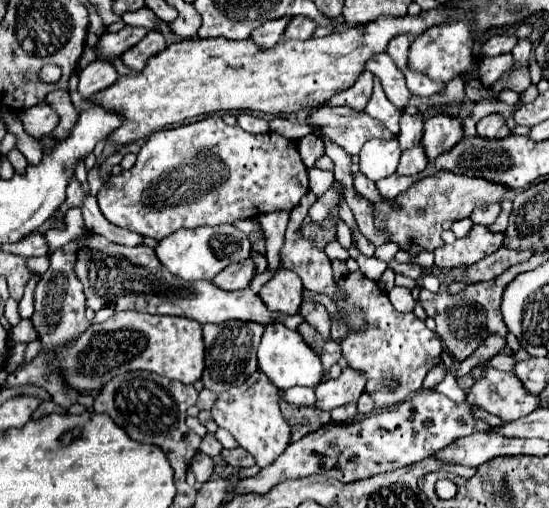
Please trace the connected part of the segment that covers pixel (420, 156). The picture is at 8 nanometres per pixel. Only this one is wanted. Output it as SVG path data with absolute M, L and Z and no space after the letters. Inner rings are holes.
M415 145L411 147L411 151L403 151L395 175L407 175L407 177L419 175L425 167L427 167L427 157L423 153L423 147Z

